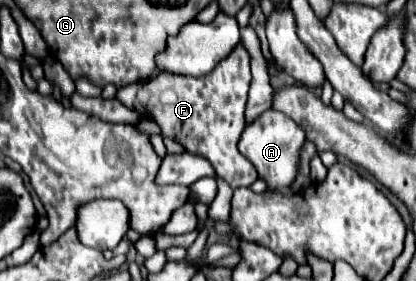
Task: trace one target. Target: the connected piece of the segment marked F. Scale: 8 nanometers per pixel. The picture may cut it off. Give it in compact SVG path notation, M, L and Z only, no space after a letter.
M239 43L209 76L193 78L161 72L147 82L119 88L115 98L127 108L137 110L141 116L155 120L161 128L161 134L179 142L189 154L207 158L217 178L225 180L235 190L257 180L253 164L249 164L249 160L245 160L245 156L241 156L237 150L237 140L241 136L241 130L245 128L249 84L249 54Z

